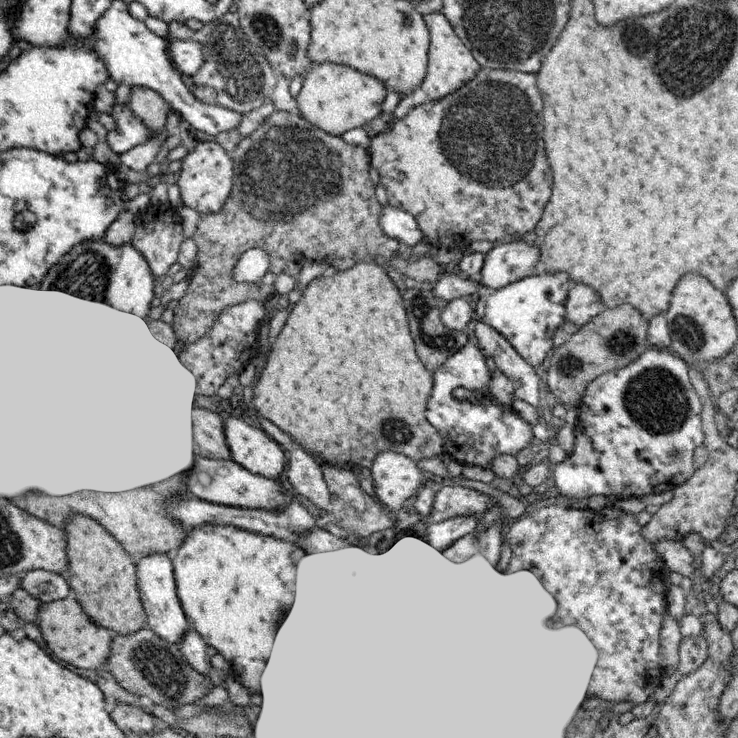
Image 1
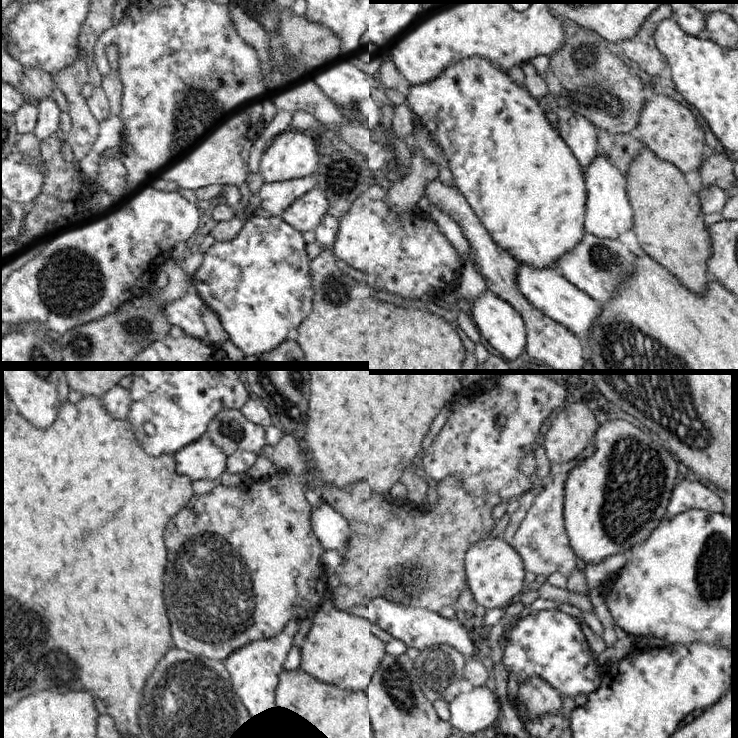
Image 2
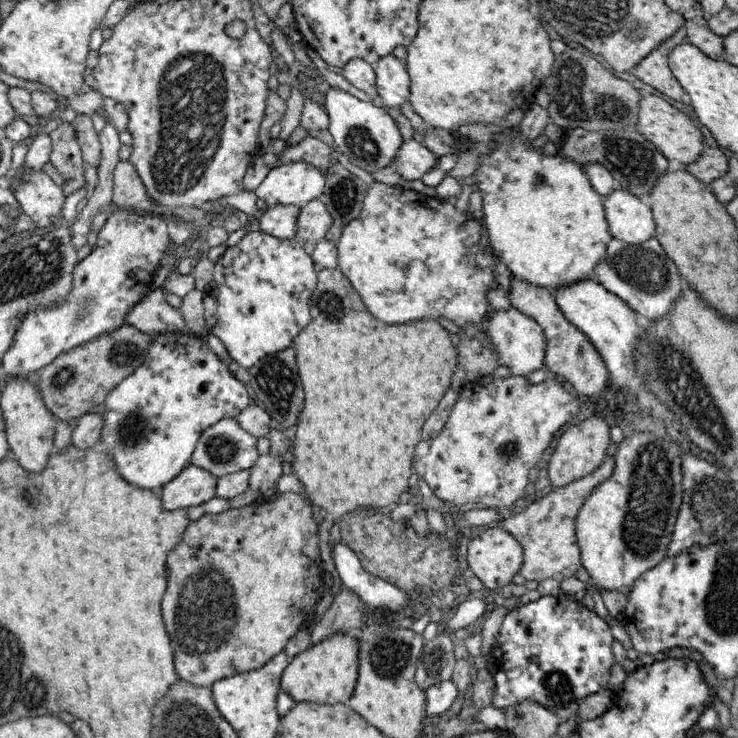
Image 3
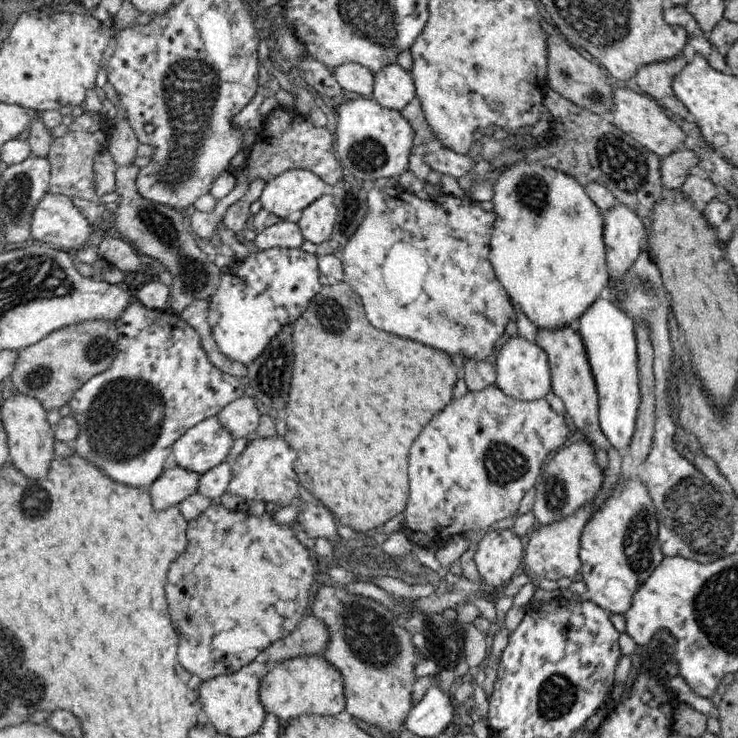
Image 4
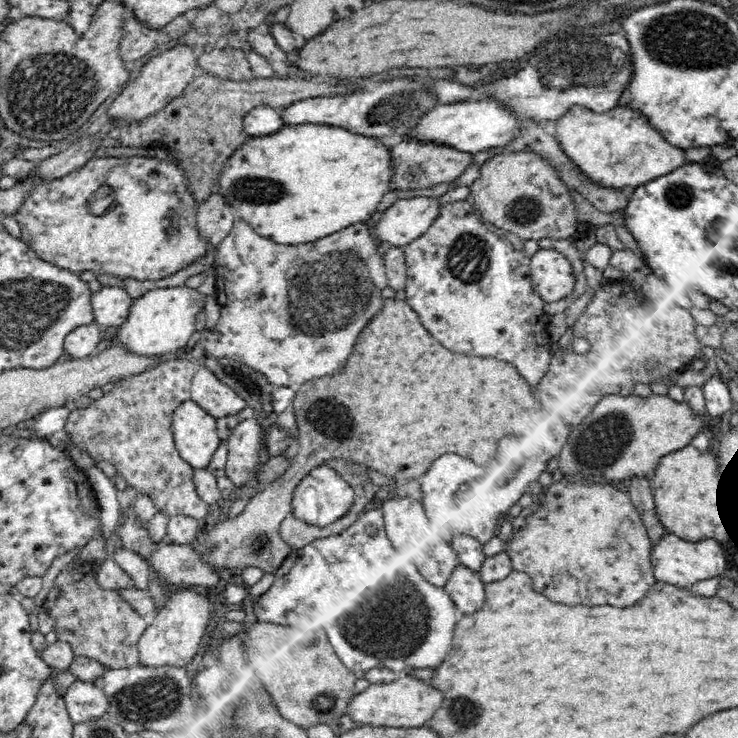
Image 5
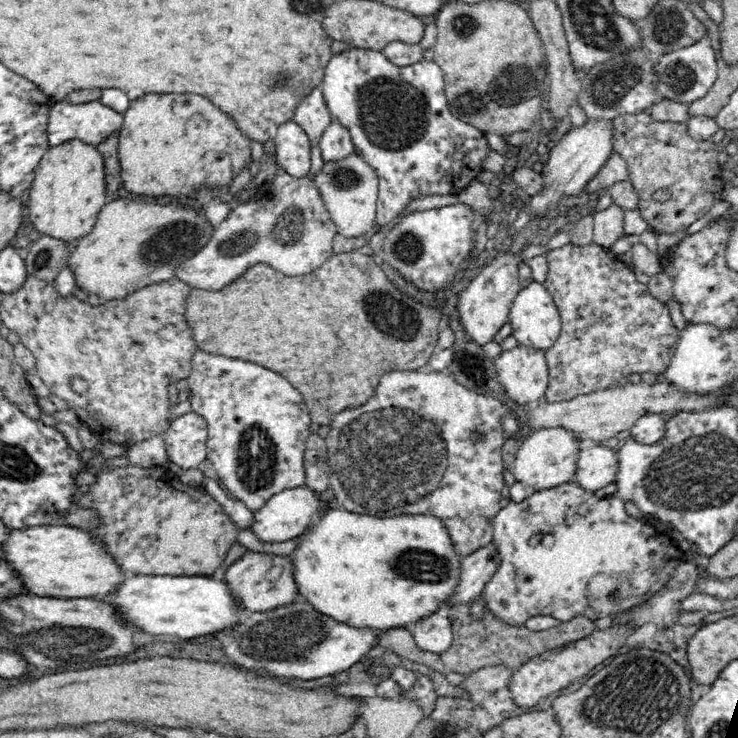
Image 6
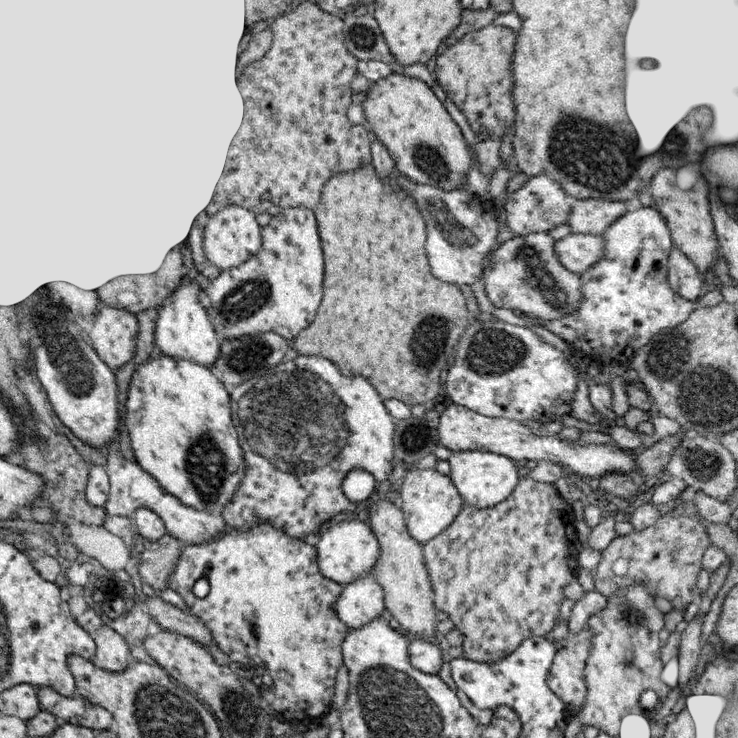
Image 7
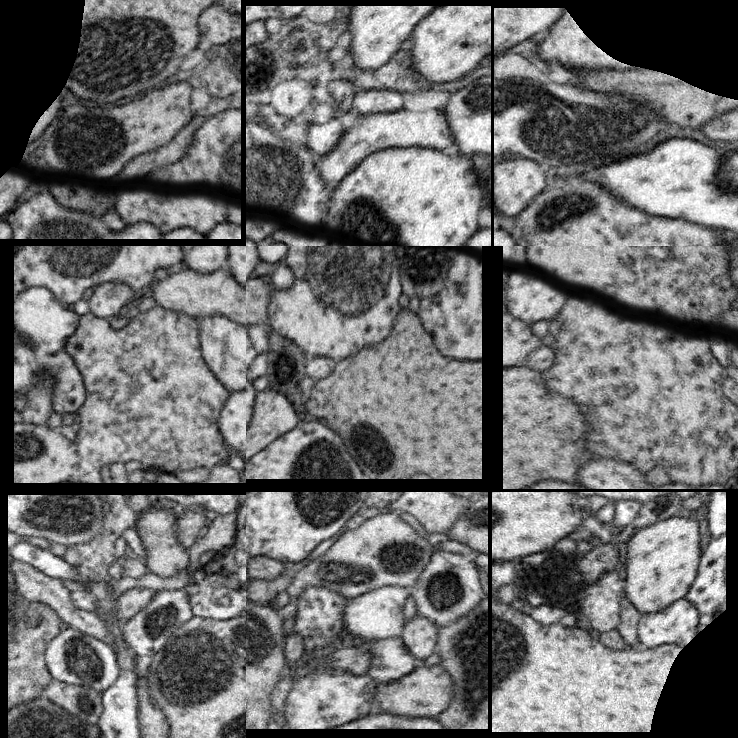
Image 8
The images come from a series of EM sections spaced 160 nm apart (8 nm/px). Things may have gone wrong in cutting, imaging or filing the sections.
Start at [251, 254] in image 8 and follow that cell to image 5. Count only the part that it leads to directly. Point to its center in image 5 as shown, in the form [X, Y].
[162, 322]

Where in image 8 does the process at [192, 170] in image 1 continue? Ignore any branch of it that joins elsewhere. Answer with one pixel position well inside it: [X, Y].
[536, 289]

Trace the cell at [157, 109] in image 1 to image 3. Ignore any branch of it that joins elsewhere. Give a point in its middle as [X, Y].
[530, 724]

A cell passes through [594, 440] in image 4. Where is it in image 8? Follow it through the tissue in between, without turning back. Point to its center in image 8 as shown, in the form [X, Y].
[512, 187]

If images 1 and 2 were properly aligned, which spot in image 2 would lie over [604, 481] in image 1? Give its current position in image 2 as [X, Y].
[143, 204]

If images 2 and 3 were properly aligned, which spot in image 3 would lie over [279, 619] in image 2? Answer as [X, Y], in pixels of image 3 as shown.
[281, 628]

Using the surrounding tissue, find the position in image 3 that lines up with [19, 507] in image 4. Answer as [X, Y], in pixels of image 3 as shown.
[15, 520]

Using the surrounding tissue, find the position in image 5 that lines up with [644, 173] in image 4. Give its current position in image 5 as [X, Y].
[225, 72]

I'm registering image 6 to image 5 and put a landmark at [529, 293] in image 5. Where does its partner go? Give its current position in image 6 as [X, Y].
[200, 424]

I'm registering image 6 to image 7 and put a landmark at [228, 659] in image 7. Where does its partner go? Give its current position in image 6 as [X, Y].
[578, 613]

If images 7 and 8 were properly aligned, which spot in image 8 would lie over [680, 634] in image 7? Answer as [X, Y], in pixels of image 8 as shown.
[13, 541]

